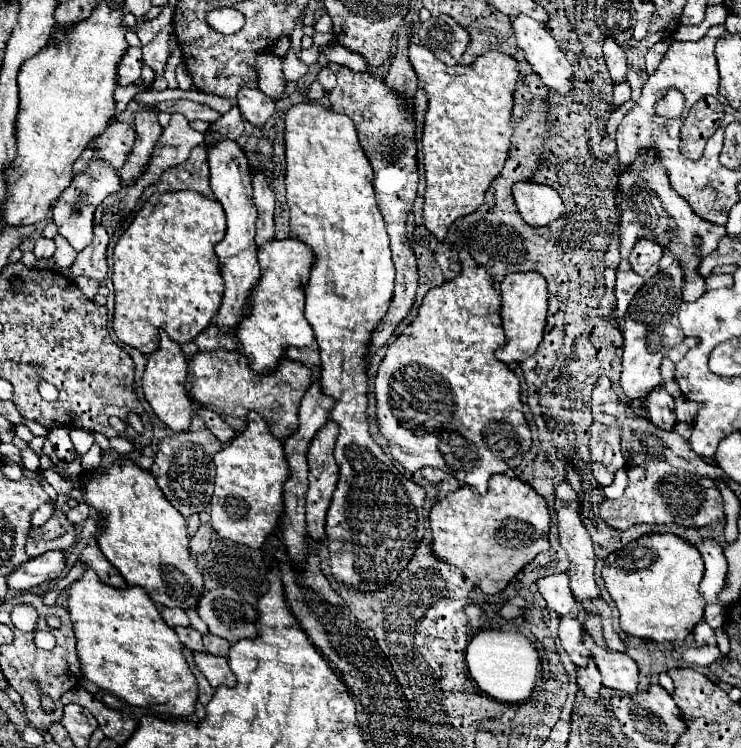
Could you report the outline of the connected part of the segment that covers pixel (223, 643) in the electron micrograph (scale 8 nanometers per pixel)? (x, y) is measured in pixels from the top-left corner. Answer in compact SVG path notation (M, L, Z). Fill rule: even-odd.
M204 634L204 646L208 648L210 654L228 658L228 650L230 650L230 642L228 640L222 640L220 636L214 636L214 634Z

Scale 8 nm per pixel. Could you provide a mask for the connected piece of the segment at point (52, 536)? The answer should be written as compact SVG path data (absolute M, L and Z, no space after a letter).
M56 508L42 528L30 530L26 542L26 554L30 558L36 558L48 550L66 550L74 542L76 542L74 524L70 524L66 514L60 508Z

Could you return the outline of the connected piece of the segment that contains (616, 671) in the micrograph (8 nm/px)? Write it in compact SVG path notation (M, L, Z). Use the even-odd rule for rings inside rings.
M584 634L584 644L592 652L592 658L602 674L602 684L606 688L614 688L614 690L634 696L638 688L636 662L628 654L600 648L598 644L594 644L590 634Z

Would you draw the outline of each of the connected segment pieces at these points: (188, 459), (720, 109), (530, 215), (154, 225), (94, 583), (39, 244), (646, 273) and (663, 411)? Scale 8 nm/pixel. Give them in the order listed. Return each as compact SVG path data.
M200 428L196 432L180 432L176 436L162 438L158 444L158 452L154 456L154 464L150 468L156 478L160 490L168 498L174 508L178 508L186 518L192 514L200 514L210 504L214 492L214 454L222 450L222 444L208 428Z
M714 96L700 98L688 112L680 132L680 150L686 158L698 160L706 146L706 140L718 130L724 118L724 106Z
M516 182L512 188L520 216L530 226L548 226L564 214L564 204L558 192L536 182Z
M168 192L152 194L136 214L130 228L120 236L114 248L112 284L116 288L116 310L112 330L122 344L128 344L142 354L158 350L158 330L166 330L170 340L178 344L194 340L216 316L224 292L220 264L214 246L224 238L226 218L220 202L208 200L198 192Z
M85 563L85 566L84 576L70 586L68 596L68 612L72 616L74 634L78 640L78 658L82 664L84 678L132 706L148 708L166 704L164 716L194 714L194 706L198 702L198 682L184 660L182 642L178 640L176 632L162 620L160 610L140 586L130 586L126 590L110 588L98 580L89 564Z
M40 236L40 238L36 240L34 254L36 254L36 258L50 258L50 256L54 254L54 240L48 240L48 238Z
M638 240L636 246L632 248L632 254L630 254L630 266L636 274L644 276L644 278L650 278L658 272L658 260L662 258L662 248L652 242L652 240Z
M662 386L650 392L646 406L648 406L648 420L654 426L662 430L672 430L674 424L678 422L674 416L674 398Z

